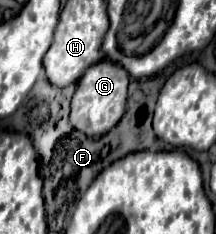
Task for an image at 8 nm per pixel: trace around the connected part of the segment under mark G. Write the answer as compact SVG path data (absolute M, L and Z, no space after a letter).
M104 59L104 61L90 65L84 71L84 75L80 77L76 93L72 97L72 111L70 111L72 127L90 135L90 137L100 137L106 131L110 131L126 111L128 83L130 83L128 71L114 61Z

